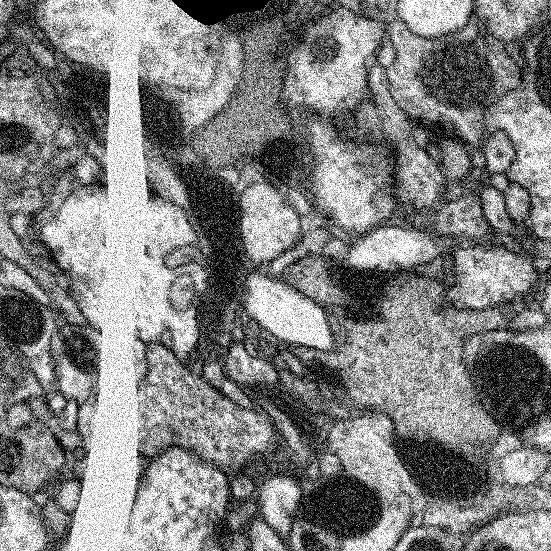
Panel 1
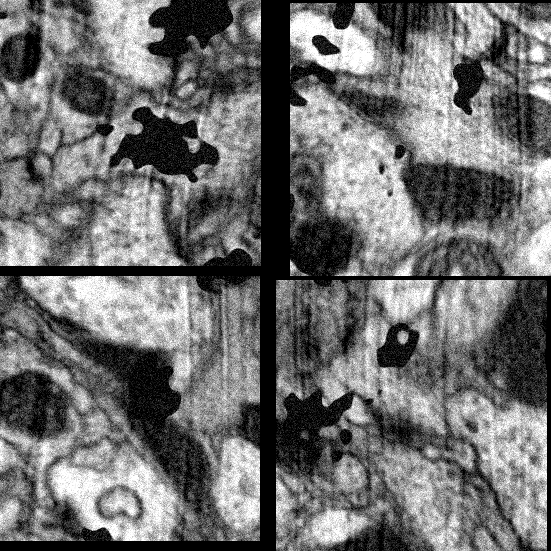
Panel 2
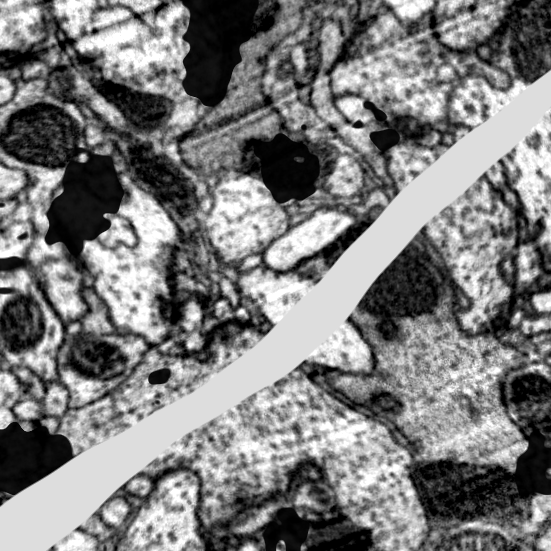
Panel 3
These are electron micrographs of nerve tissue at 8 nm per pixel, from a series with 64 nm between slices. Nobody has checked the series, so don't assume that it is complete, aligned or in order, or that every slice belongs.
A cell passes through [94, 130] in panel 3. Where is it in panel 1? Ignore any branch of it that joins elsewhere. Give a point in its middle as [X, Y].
[64, 137]

